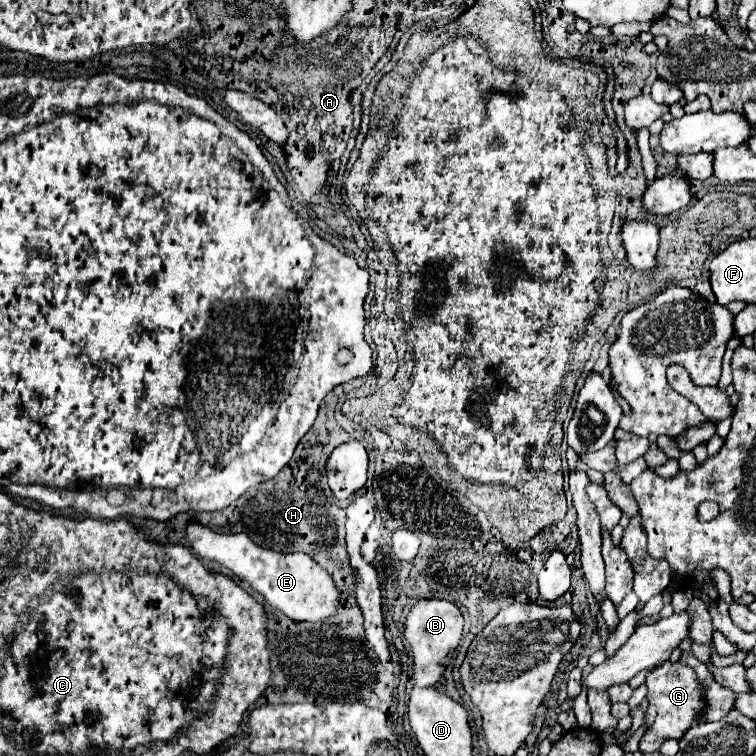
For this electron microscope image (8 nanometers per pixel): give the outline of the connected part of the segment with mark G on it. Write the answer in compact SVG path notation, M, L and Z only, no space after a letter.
M664 662L660 666L656 666L648 678L646 678L646 686L648 686L648 702L654 704L658 708L658 714L654 724L644 732L642 740L640 740L640 752L654 752L662 746L664 740L680 740L686 730L700 718L702 710L704 710L704 702L702 702L702 684L696 678L696 672L682 664L682 662Z

